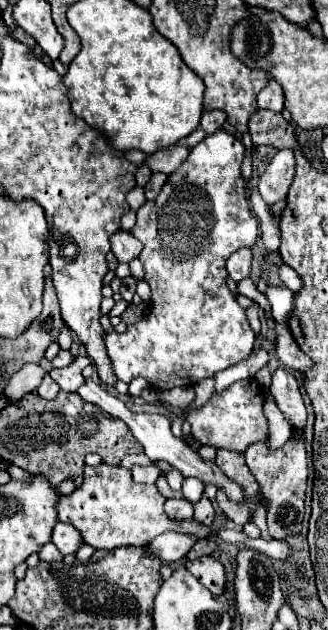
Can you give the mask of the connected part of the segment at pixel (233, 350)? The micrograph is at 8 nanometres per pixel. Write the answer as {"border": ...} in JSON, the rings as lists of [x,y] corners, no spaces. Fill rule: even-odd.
{"border":[[[225,130],[205,136],[189,150],[189,156],[177,172],[169,174],[163,190],[153,202],[145,202],[137,210],[137,222],[131,230],[143,242],[139,260],[145,266],[145,282],[151,286],[151,310],[141,322],[129,324],[125,334],[107,334],[105,346],[113,372],[119,380],[131,382],[143,376],[157,390],[171,390],[177,386],[193,386],[213,372],[225,370],[245,360],[255,344],[245,310],[235,302],[235,296],[225,284],[227,258],[239,248],[255,244],[257,218],[253,216],[247,200],[247,184],[241,176],[245,146],[241,140]]]}

